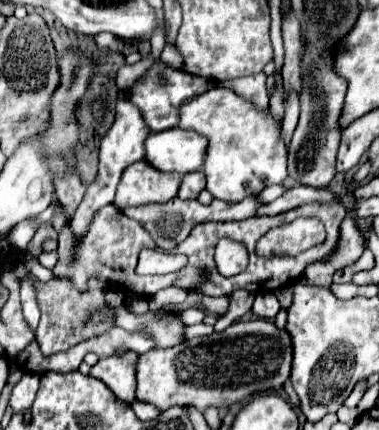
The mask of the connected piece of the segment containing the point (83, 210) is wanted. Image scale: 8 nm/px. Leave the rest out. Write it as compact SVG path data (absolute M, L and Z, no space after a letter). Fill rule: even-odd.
M117 100L117 116L115 116L115 122L113 126L109 128L109 132L105 134L105 138L101 140L101 148L99 148L99 174L97 174L97 180L93 184L87 186L87 194L83 198L83 202L79 204L69 228L73 230L73 238L77 242L81 242L81 238L87 234L89 230L89 224L93 220L93 214L97 214L103 206L107 204L113 204L113 198L115 198L115 188L119 184L119 178L121 178L121 172L141 160L145 156L145 140L147 136L151 134L149 126L145 124L143 116L141 116L141 110L133 104L133 102L125 102L125 100Z

